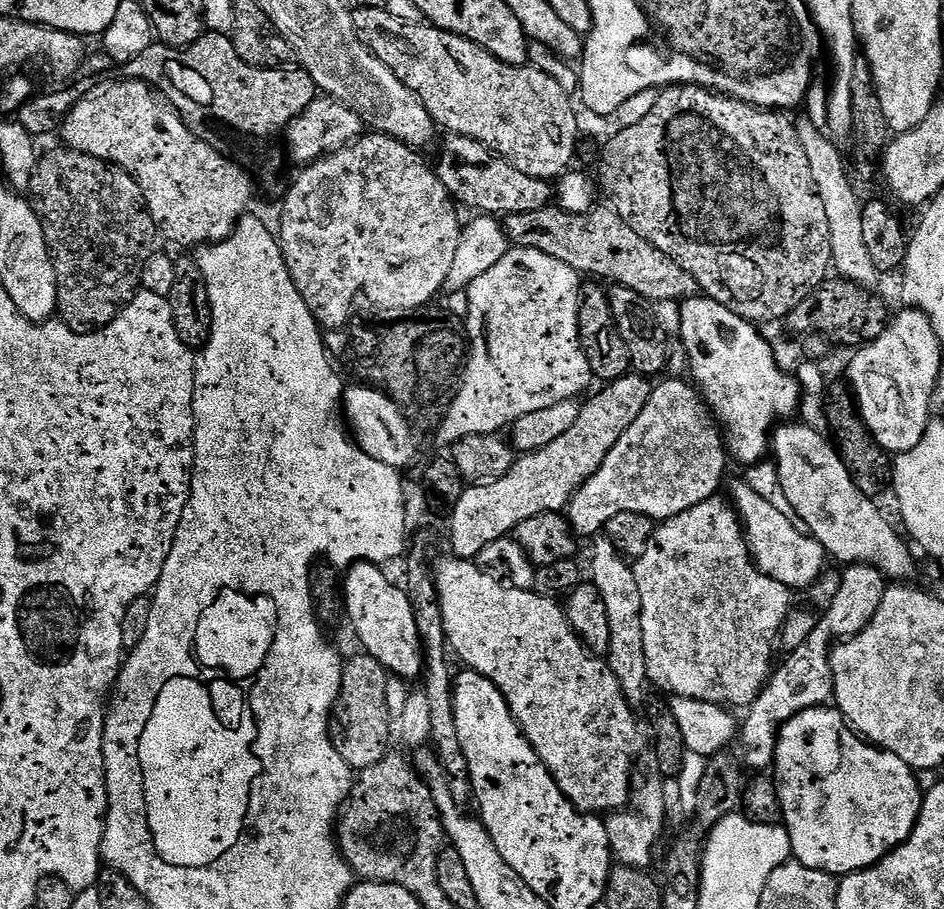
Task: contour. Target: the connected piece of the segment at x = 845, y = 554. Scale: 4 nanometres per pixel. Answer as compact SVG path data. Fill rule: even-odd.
M796 422L781 423L771 433L770 452L773 457L776 455L774 463L778 478L781 479L782 488L790 500L790 506L793 507L795 519L824 547L825 553L831 559L833 556L834 559L841 560L841 565L869 564L877 568L889 581L911 581L908 579L916 572L916 560L908 549L909 541L895 532L891 520L888 522L881 520L877 501L862 490L858 490L858 486L852 481L850 470L846 470L842 462L835 443L823 431L815 432L804 424L792 423Z

